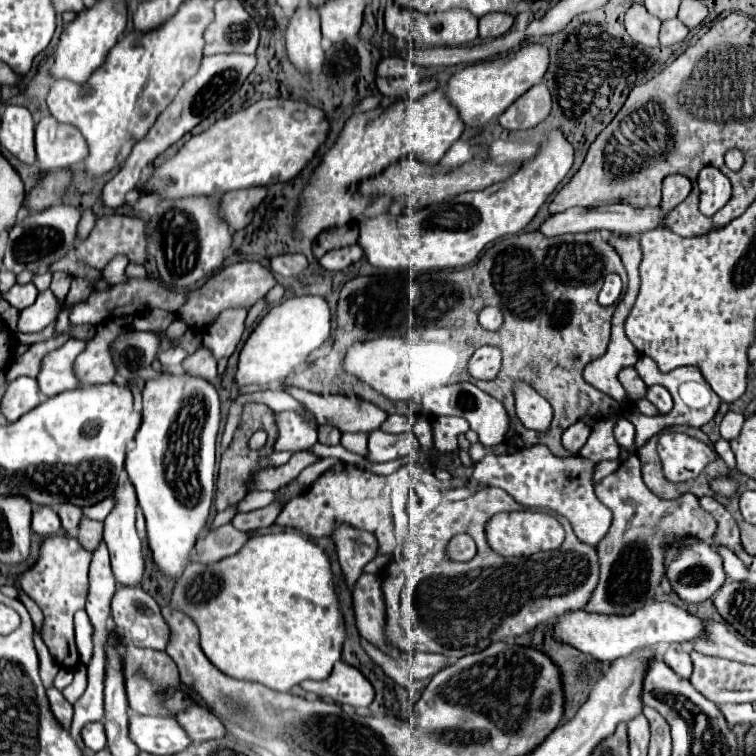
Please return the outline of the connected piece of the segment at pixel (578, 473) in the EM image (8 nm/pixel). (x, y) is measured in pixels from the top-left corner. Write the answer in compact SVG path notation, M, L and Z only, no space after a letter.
M534 444L518 449L514 454L488 454L474 464L474 474L470 476L466 488L476 486L496 486L512 494L516 502L528 508L550 508L560 516L568 518L574 534L596 546L610 528L612 512L594 494L594 462L586 458L558 458L544 444Z

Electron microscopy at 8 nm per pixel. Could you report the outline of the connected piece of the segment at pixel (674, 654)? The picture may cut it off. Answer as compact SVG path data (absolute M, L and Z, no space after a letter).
M670 644L666 654L664 654L664 662L680 676L680 678L688 678L692 674L692 662L688 652L682 648L682 644Z

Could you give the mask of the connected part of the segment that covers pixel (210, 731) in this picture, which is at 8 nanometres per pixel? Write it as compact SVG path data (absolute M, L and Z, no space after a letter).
M192 706L192 708L184 710L182 714L178 714L176 720L188 732L192 742L204 742L210 738L220 738L226 732L224 726L218 722L218 718L214 718L210 712L206 712L200 706Z

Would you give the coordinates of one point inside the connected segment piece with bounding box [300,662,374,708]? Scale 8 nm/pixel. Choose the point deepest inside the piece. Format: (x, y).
(346, 685)

